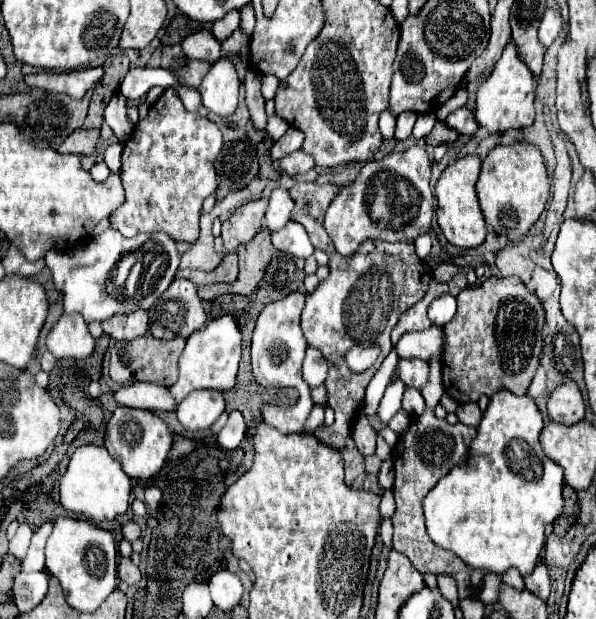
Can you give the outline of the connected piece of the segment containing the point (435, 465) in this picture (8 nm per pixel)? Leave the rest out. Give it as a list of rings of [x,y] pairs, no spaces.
[[[432,357],[429,360],[427,386],[421,390],[421,396],[425,400],[425,416],[419,416],[417,420],[411,418],[409,432],[405,432],[405,436],[399,438],[397,448],[393,448],[393,452],[391,452],[391,458],[395,464],[393,496],[395,496],[395,504],[397,504],[397,510],[391,518],[393,528],[395,528],[393,550],[405,554],[419,572],[431,572],[431,574],[447,572],[447,574],[451,574],[459,586],[459,600],[463,600],[463,598],[471,596],[469,592],[473,588],[471,586],[473,568],[469,568],[469,564],[465,564],[459,556],[453,556],[453,552],[445,552],[433,544],[433,540],[429,538],[429,534],[425,530],[425,518],[423,518],[423,508],[421,508],[425,494],[433,488],[433,484],[437,484],[437,480],[441,476],[445,476],[453,466],[457,466],[467,456],[469,442],[477,436],[477,428],[465,426],[461,422],[451,426],[449,422],[435,418],[434,409],[443,392],[445,390],[443,390],[442,364],[440,360]]]

